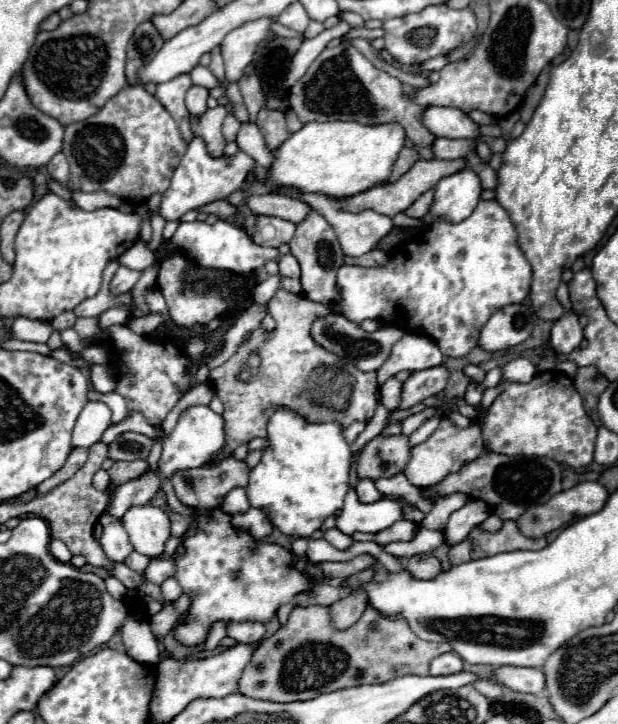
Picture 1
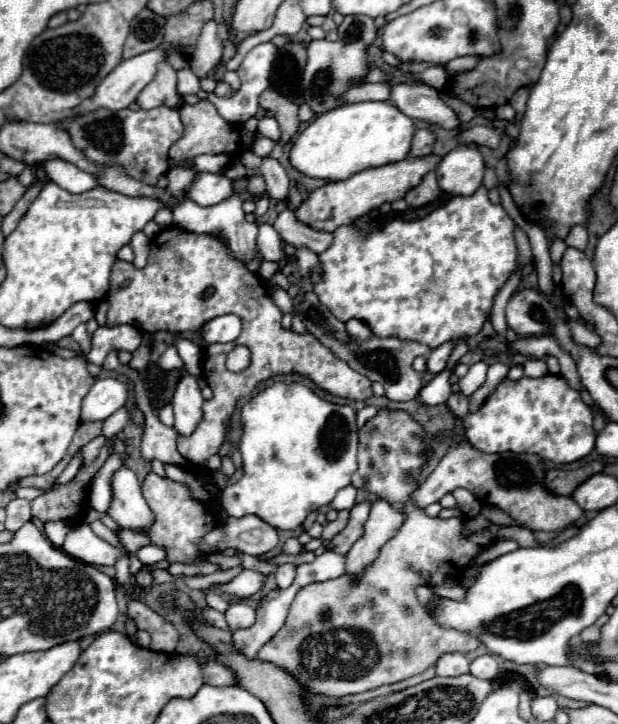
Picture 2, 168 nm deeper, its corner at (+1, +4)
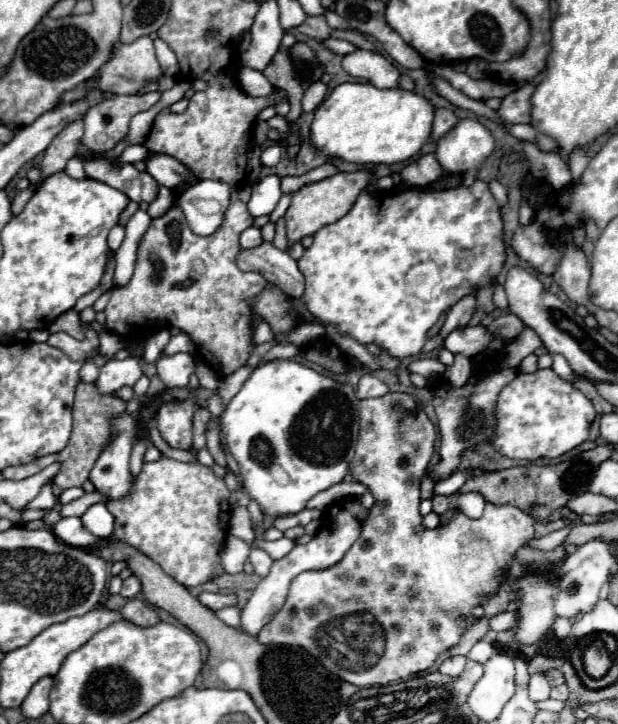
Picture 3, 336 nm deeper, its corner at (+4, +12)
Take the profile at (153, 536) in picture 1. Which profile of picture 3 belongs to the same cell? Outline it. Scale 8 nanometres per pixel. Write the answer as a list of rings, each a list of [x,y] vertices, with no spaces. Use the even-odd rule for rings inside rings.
[[[126,412],[116,416],[112,422],[112,432],[116,434],[108,448],[96,460],[90,482],[98,492],[104,494],[104,500],[120,500],[128,496],[134,488],[134,476],[130,474],[130,450],[134,442],[136,422]]]

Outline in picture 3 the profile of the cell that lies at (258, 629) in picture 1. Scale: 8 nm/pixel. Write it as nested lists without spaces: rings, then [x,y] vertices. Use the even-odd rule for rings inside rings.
[[[202,592],[198,596],[198,600],[208,606],[210,610],[220,610],[220,608],[226,608],[226,606],[236,606],[238,604],[238,598],[236,594],[212,594],[212,592]]]

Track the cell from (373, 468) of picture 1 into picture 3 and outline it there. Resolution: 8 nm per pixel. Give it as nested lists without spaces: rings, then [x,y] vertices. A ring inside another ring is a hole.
[[[388,392],[380,398],[360,402],[360,436],[356,456],[350,462],[350,474],[360,484],[368,486],[374,496],[374,506],[362,524],[360,538],[336,566],[302,572],[292,580],[284,608],[260,630],[260,644],[298,646],[316,656],[330,674],[358,688],[366,688],[394,684],[396,680],[406,680],[424,672],[434,664],[440,652],[458,642],[460,634],[466,632],[466,624],[458,620],[458,614],[466,614],[460,606],[476,606],[484,594],[496,592],[514,552],[534,538],[534,520],[520,508],[486,504],[478,520],[454,512],[448,522],[432,530],[424,528],[420,514],[420,482],[434,454],[434,442],[436,430],[410,394]]]

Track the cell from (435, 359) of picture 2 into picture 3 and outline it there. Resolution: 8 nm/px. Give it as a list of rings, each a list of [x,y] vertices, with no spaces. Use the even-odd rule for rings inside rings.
[[[470,294],[466,296],[464,300],[460,300],[458,304],[454,304],[446,316],[446,322],[440,330],[440,336],[442,340],[452,332],[452,330],[458,330],[458,328],[464,328],[470,318],[472,318],[472,312],[474,312],[474,304],[476,304],[476,294]]]

